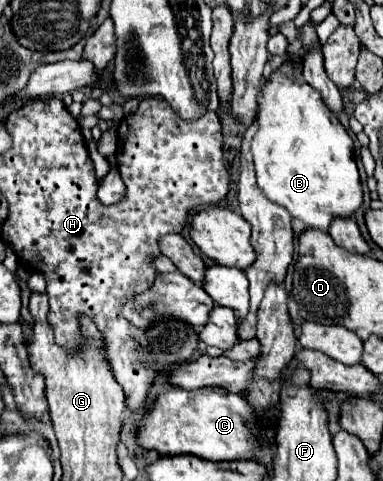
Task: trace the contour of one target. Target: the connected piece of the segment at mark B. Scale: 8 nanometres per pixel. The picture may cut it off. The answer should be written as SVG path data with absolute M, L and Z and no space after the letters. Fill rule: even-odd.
M320 47L304 55L302 77L288 79L280 71L272 71L268 77L262 77L256 113L258 133L252 139L252 155L258 187L264 195L288 209L292 217L304 221L306 227L326 231L332 219L352 217L362 205L362 185L352 153L354 143L338 117L332 115L332 111L340 113L344 105L338 87L324 71Z

